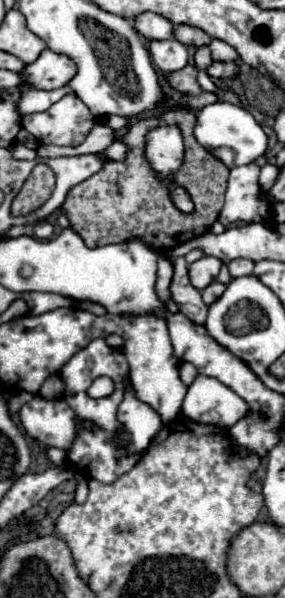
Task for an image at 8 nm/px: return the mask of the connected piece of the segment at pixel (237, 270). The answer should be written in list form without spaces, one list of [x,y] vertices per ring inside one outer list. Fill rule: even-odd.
[[[249,259],[229,261],[227,267],[229,267],[231,277],[245,277],[245,275],[251,275],[253,273],[253,261],[249,261]]]

